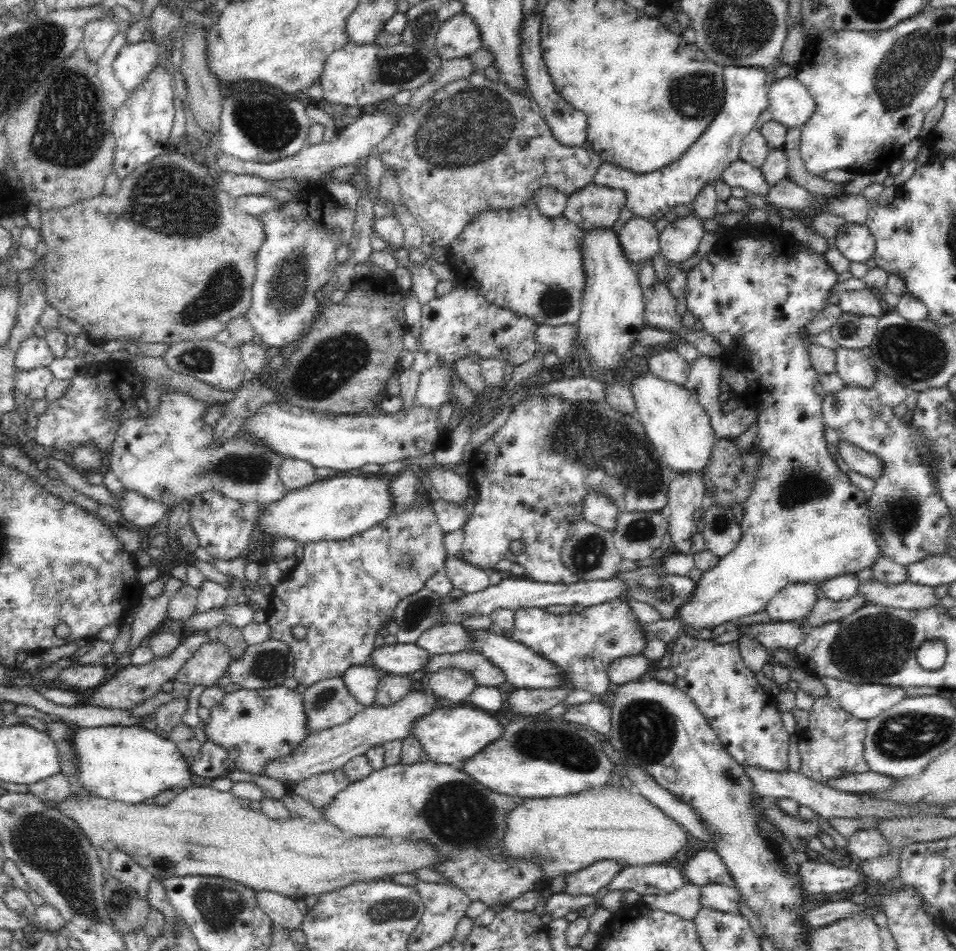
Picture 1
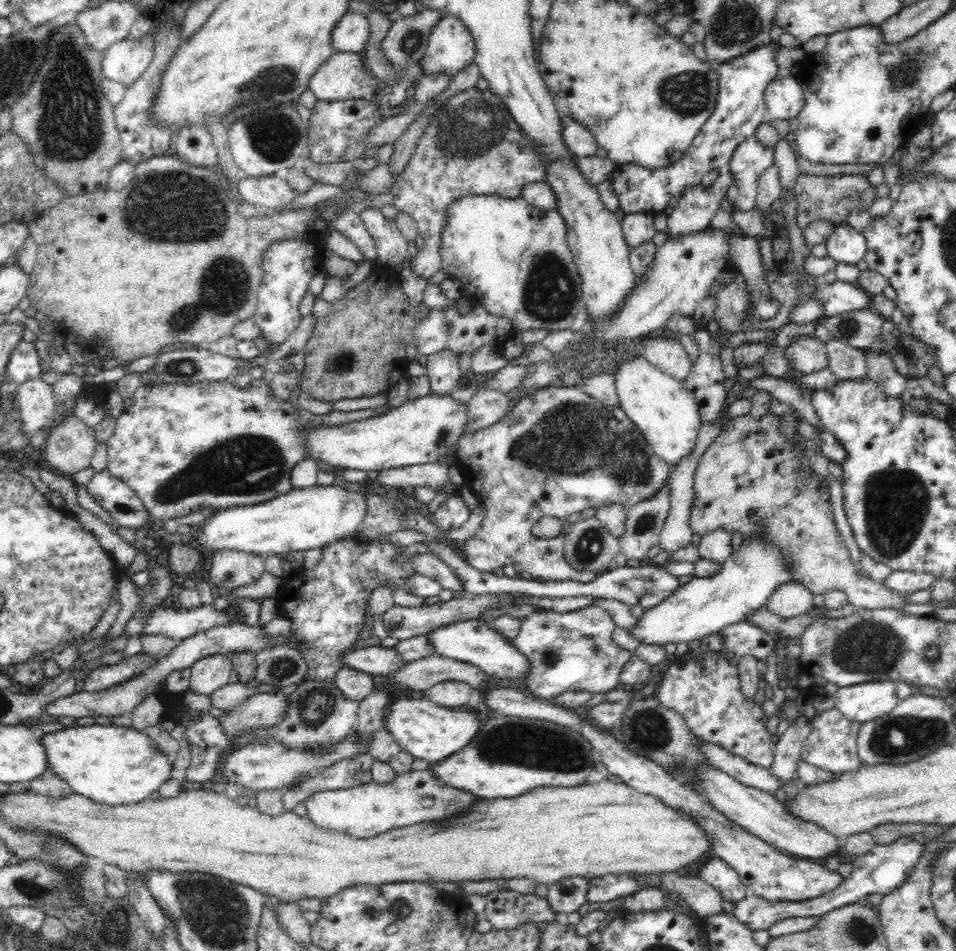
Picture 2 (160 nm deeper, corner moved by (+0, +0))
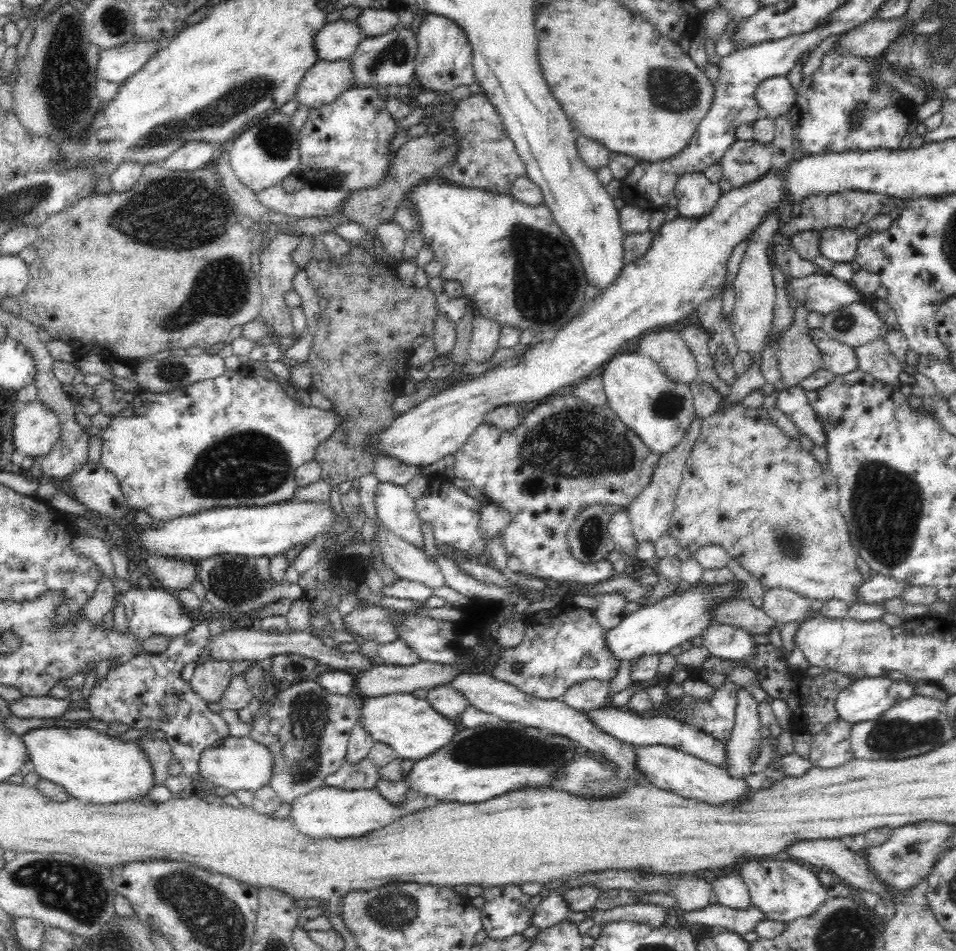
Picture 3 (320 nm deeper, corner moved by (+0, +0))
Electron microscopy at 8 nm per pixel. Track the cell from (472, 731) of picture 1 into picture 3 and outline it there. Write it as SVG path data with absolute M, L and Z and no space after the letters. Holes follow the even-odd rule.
M412 693L362 697L357 721L362 723L364 731L374 743L388 745L398 758L406 760L420 760L432 754L436 748L442 748L459 728L457 721L445 719L430 706L426 698L417 698Z

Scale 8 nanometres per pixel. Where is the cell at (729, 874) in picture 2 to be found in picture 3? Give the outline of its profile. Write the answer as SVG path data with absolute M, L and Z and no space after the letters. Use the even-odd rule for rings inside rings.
M736 873L720 876L711 885L718 897L718 903L731 910L748 910L751 905L749 888L741 875Z

